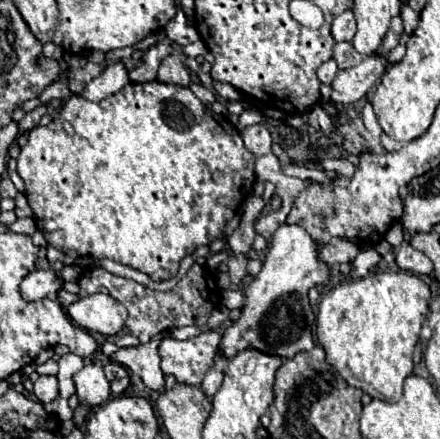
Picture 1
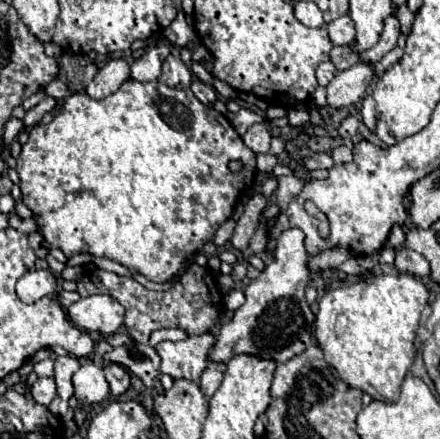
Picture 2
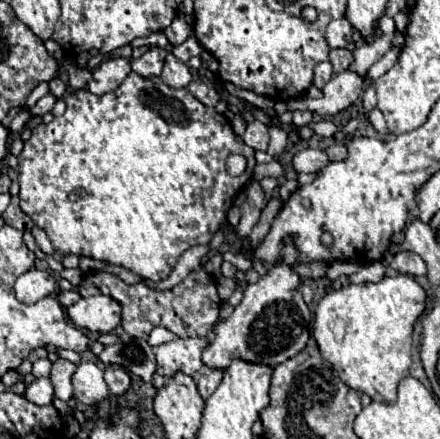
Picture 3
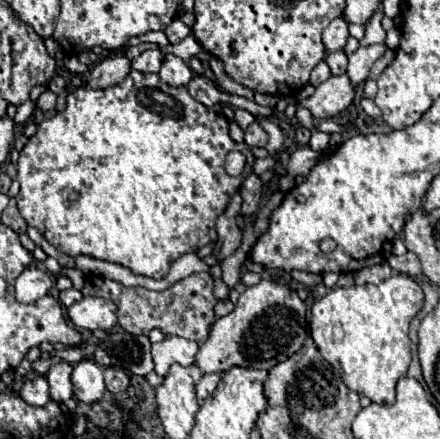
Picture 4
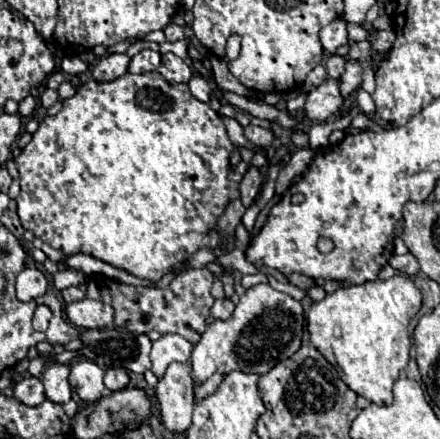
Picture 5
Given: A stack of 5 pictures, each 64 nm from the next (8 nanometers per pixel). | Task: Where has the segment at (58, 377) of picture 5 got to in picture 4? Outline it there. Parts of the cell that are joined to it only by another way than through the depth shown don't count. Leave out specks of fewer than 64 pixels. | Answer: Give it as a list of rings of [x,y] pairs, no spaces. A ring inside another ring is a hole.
[[[58,362],[58,364],[50,366],[46,380],[50,384],[50,398],[54,402],[68,402],[72,398],[70,376],[72,376],[72,364]]]

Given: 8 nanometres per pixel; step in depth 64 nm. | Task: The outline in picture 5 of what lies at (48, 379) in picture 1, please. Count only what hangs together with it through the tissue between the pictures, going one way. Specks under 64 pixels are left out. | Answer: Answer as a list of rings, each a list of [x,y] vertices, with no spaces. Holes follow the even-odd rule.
[[[24,378],[14,386],[14,396],[26,406],[40,406],[46,400],[44,384],[40,378]]]

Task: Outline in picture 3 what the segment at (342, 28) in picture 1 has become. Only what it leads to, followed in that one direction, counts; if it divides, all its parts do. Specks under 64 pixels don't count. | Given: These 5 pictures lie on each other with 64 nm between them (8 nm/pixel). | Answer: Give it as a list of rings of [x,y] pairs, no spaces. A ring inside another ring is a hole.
[[[346,18],[332,20],[326,30],[328,46],[330,48],[346,48],[352,42],[352,34],[354,34],[354,28]]]

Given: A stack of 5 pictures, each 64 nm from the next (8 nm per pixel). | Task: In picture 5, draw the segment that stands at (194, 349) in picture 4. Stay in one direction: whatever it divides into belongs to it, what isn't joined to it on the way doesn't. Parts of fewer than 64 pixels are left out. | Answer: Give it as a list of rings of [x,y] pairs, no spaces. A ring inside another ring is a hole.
[[[164,334],[160,340],[152,344],[150,360],[152,360],[152,372],[162,378],[164,370],[172,362],[190,362],[190,354],[194,350],[194,344],[190,344],[180,334]]]

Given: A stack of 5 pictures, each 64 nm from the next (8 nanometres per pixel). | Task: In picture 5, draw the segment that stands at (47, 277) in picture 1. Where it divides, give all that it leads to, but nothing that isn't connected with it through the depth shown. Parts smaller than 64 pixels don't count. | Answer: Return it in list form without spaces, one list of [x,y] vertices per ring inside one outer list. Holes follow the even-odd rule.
[[[24,268],[16,278],[16,294],[18,300],[22,302],[36,300],[38,296],[46,294],[46,290],[48,290],[48,278],[38,268]]]

